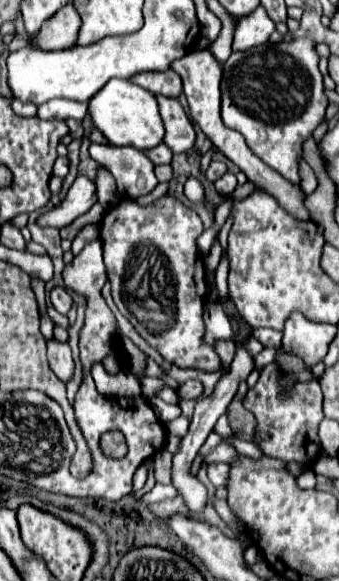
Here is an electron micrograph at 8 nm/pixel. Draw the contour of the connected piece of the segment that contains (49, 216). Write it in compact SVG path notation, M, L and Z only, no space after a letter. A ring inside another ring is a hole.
M77 177L71 189L67 191L67 197L53 209L41 213L37 217L37 225L41 227L65 227L73 223L79 215L87 213L93 203L97 201L95 195L95 183L87 177Z

